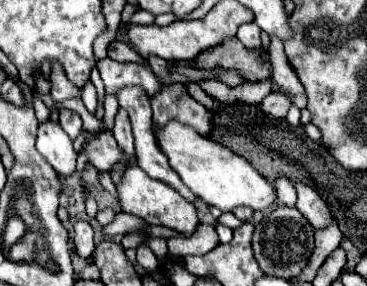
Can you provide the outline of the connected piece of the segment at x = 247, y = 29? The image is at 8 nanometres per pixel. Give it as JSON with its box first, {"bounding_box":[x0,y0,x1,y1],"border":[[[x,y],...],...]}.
{"bounding_box":[237,23,261,47],"border":[[[247,23],[237,29],[237,39],[241,43],[245,43],[245,47],[259,47],[261,45],[259,33],[261,33],[261,29],[255,23]]]}

